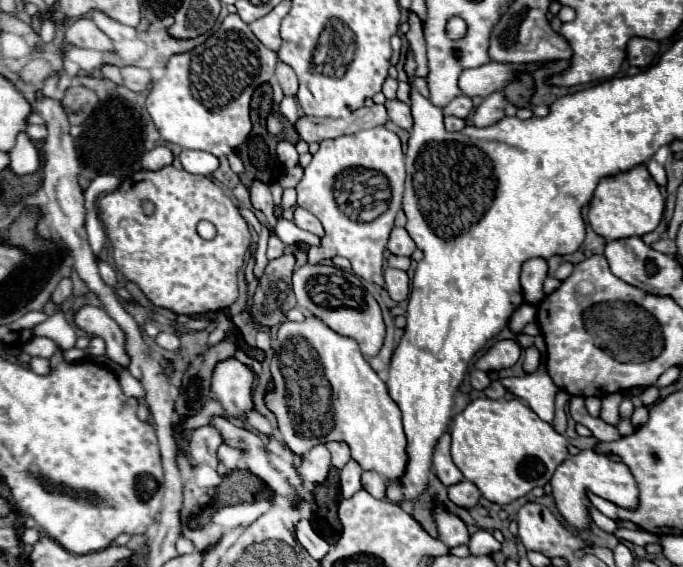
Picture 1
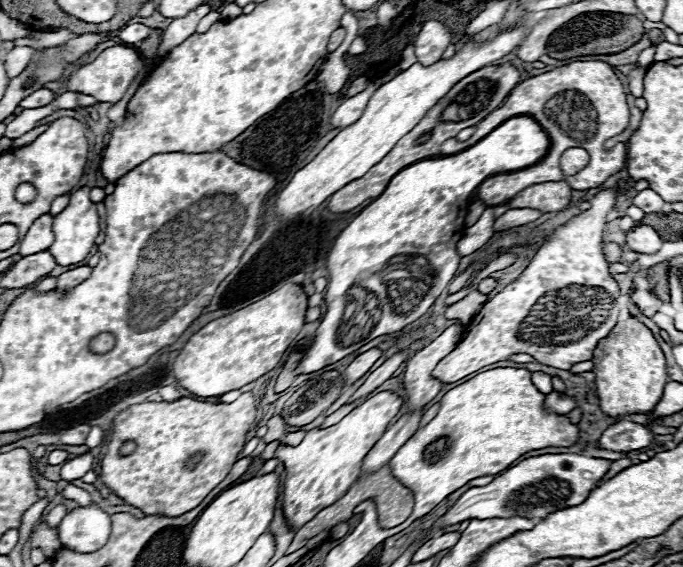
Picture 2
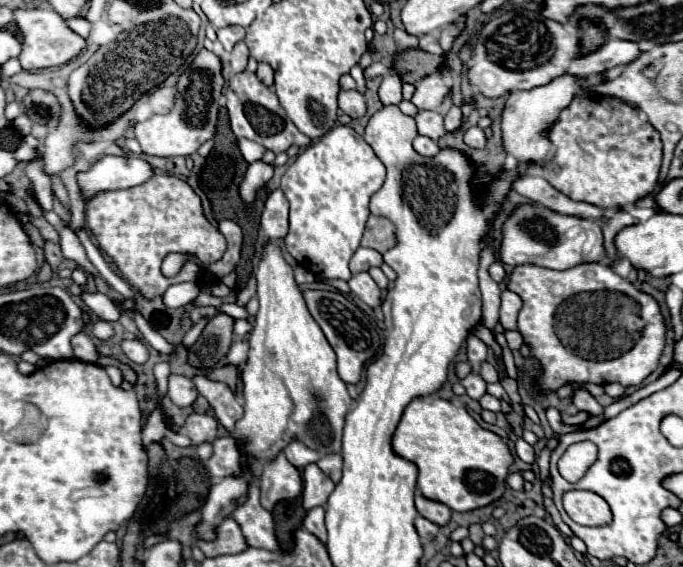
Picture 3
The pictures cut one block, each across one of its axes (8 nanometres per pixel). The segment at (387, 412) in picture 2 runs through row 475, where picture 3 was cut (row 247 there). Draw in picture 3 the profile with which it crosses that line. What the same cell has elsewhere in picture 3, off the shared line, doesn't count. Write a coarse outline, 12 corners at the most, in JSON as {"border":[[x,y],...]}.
{"border":[[334,126],[282,176],[288,252],[328,280],[350,258],[386,166]]}

